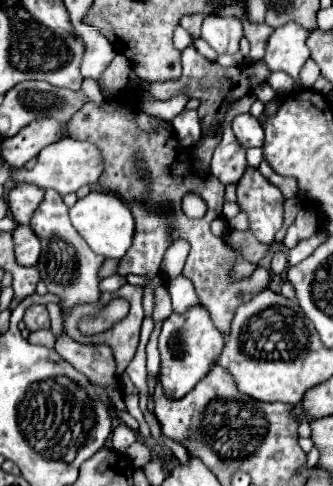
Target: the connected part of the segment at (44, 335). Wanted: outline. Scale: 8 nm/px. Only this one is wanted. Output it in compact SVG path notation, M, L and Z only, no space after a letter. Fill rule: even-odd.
M38 330L38 332L32 332L28 336L28 342L30 344L38 344L38 346L46 346L46 348L54 348L54 334L50 330Z

